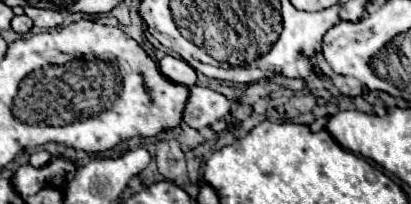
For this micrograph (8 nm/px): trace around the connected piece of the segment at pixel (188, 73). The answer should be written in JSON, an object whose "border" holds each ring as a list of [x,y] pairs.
{"border":[[[163,56],[163,76],[175,84],[183,84],[187,88],[191,88],[197,82],[195,70],[183,62],[177,60],[175,56]]]}

